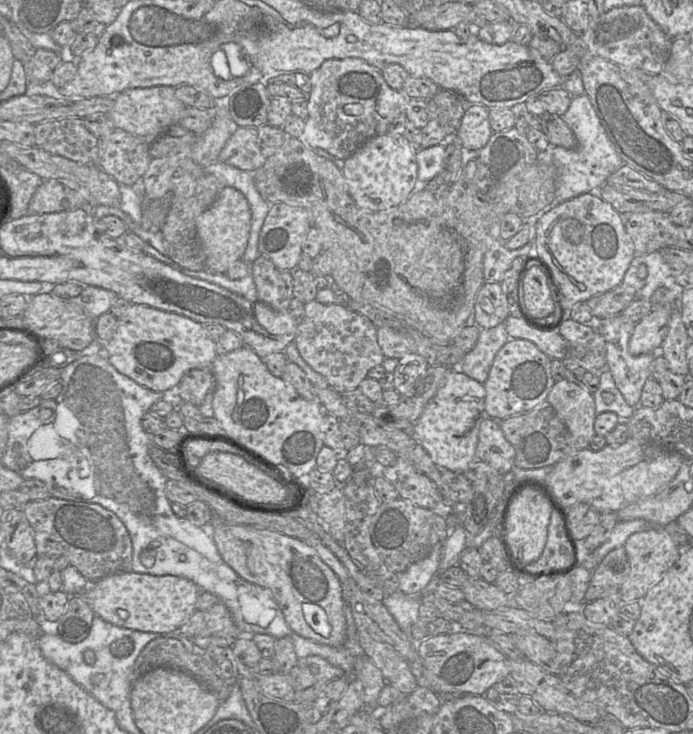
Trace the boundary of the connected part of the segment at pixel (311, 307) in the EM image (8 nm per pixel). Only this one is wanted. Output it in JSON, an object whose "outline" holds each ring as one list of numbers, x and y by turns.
{"outline":[[317,300,304,306,304,315,299,321,295,343,302,358,327,380,336,392,344,392,358,388,368,377,368,372,377,365,382,365,385,356,378,344,376,327,365,316,349,309,346,305,322,304]]}

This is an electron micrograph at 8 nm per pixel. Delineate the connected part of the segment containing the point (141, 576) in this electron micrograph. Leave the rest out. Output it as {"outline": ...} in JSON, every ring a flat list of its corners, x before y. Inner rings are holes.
{"outline":[[129,570,120,571,96,582,91,582,88,589,79,595,85,596,95,615,113,625,143,632,172,632,183,625,196,611,196,602,200,590,192,580,184,577,155,576]]}

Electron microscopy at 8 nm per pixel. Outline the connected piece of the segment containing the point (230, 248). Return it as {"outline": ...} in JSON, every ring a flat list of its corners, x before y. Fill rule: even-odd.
{"outline":[[225,186,211,206,197,219,198,241,205,262,205,270,225,274,236,261,243,259,251,229,251,210,242,192]]}

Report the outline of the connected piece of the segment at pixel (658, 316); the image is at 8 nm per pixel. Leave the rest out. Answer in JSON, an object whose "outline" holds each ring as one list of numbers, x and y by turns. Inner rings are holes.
{"outline":[[654,304,649,314,635,324,629,341,632,355,659,352,669,329,672,309,672,305]]}

